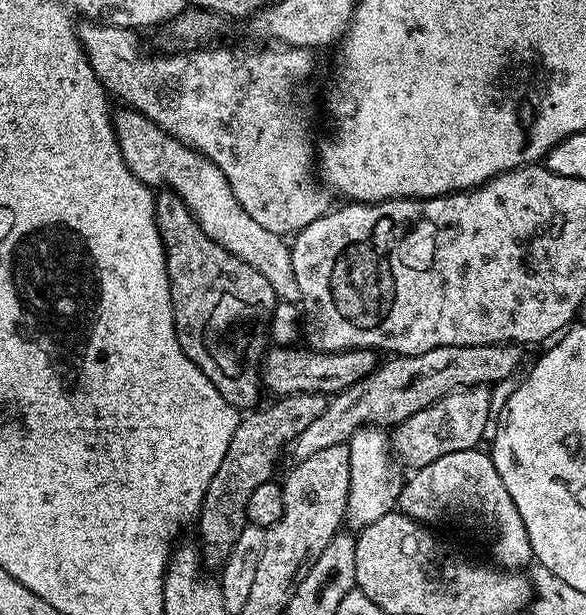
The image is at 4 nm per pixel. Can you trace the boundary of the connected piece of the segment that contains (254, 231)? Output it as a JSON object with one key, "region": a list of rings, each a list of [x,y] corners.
{"region":[[[131,108],[120,110],[122,111],[117,111],[113,117],[114,131],[121,156],[132,170],[133,176],[151,188],[165,186],[169,191],[177,193],[208,238],[224,246],[229,253],[236,254],[242,261],[248,262],[254,269],[259,269],[260,274],[273,286],[274,297],[278,302],[299,305],[302,295],[292,268],[289,243],[253,221],[252,216],[240,206],[223,172],[207,156],[200,155],[170,136],[141,112]]]}

